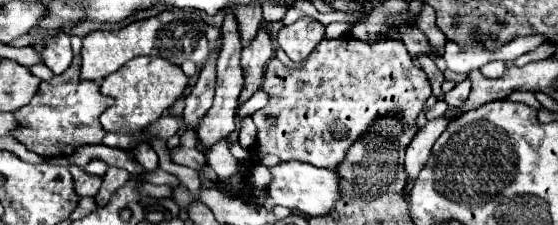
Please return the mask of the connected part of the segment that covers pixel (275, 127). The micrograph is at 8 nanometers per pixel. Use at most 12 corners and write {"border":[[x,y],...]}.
{"border":[[399,40],[273,58],[257,154],[337,168],[431,96]]}

